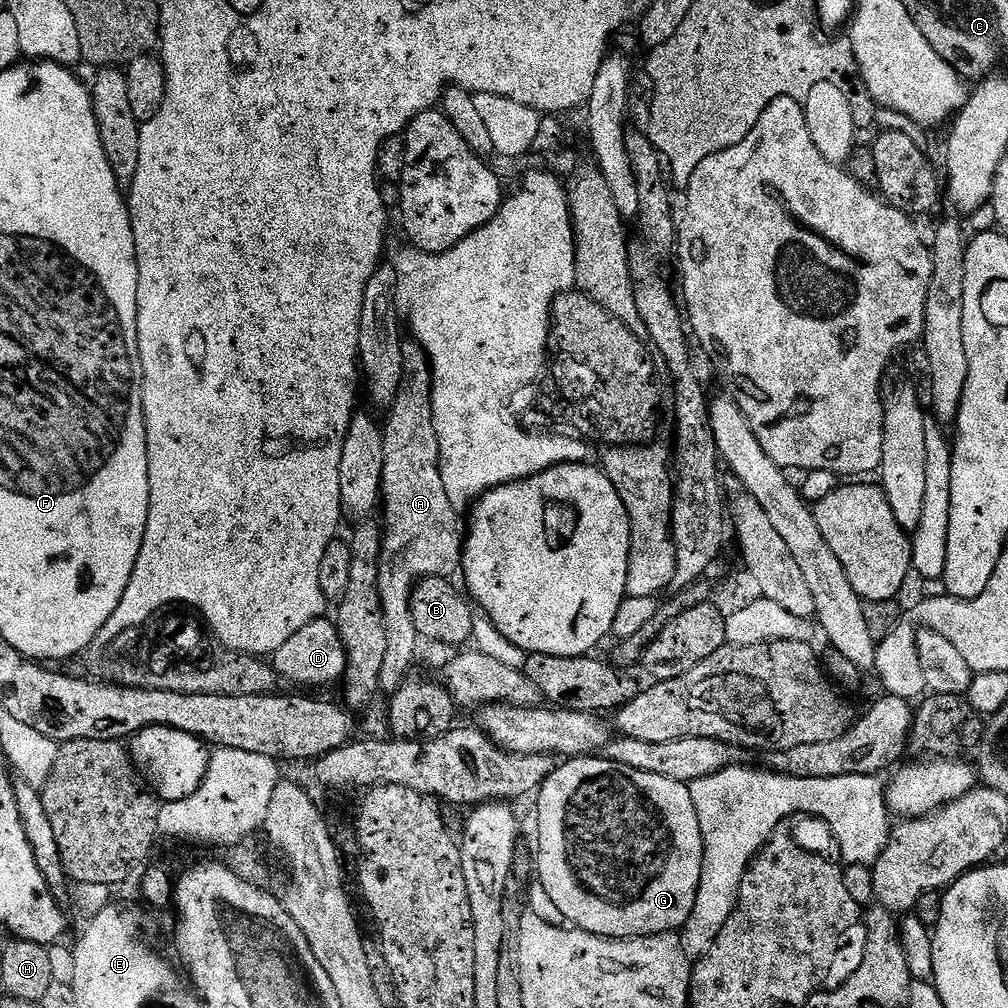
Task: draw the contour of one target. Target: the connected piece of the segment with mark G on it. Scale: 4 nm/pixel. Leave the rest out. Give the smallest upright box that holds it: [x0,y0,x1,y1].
[534,755,704,940]

